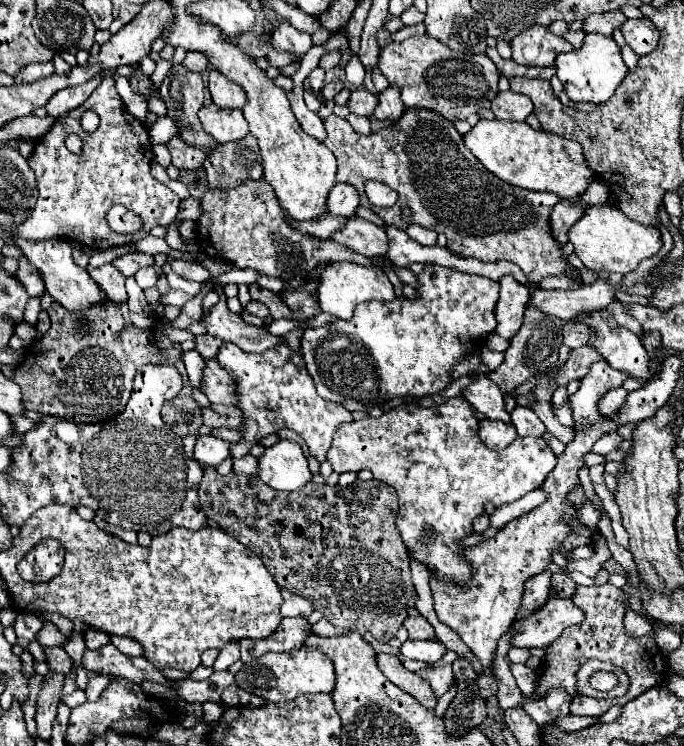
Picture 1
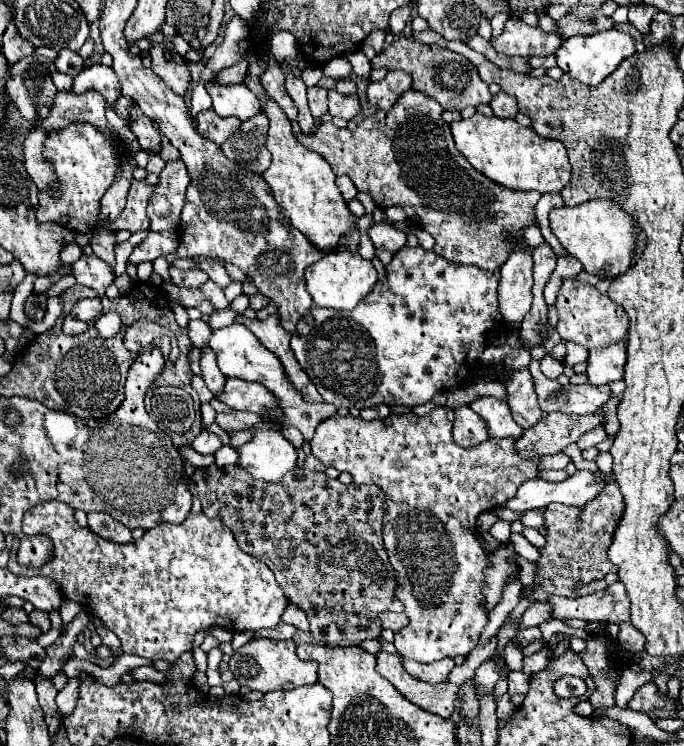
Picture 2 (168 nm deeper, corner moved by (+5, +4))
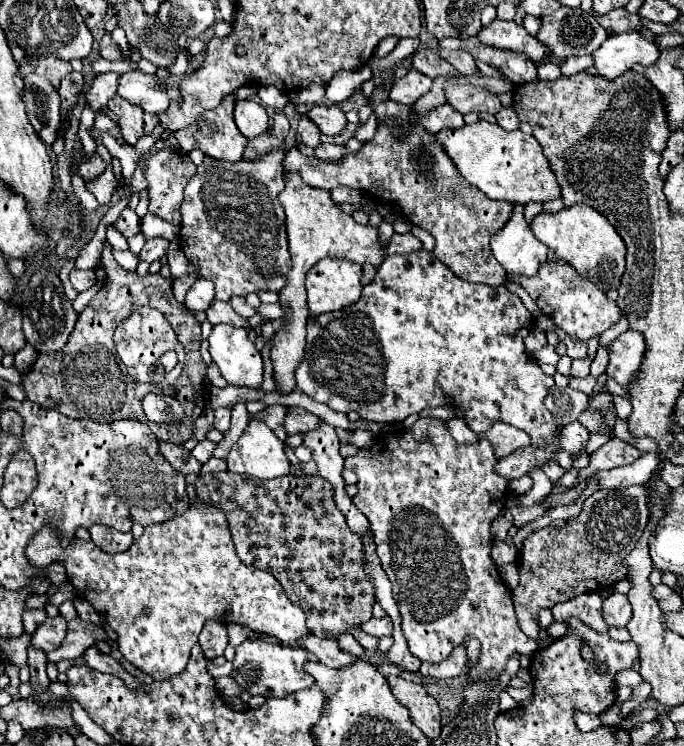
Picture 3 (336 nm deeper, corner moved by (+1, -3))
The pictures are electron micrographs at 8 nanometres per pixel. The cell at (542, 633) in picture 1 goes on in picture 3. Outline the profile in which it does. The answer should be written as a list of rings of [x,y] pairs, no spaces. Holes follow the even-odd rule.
[[[613,592],[611,596],[607,596],[603,600],[601,614],[603,614],[603,618],[605,618],[605,622],[609,626],[625,628],[627,622],[629,622],[629,616],[631,616],[631,608],[629,608],[627,596],[625,594],[619,594],[619,592]]]

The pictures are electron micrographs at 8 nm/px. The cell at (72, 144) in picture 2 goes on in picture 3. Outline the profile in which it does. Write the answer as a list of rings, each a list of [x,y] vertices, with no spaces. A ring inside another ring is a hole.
[[[83,148],[79,150],[79,162],[71,160],[71,172],[81,176],[85,182],[95,180],[97,176],[101,176],[105,172],[105,162],[101,160],[101,156],[97,152],[87,154]]]

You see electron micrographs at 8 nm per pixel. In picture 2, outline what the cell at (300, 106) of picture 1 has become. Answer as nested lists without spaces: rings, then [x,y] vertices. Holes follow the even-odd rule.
[[[267,63],[265,73],[261,75],[261,85],[265,89],[265,93],[275,99],[275,103],[285,111],[285,115],[295,121],[297,119],[297,107],[293,103],[293,99],[289,97],[287,89],[285,89],[285,79],[283,79],[283,71],[277,63]]]

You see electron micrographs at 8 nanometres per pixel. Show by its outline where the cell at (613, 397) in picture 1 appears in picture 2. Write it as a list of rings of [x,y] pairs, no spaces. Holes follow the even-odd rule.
[[[531,361],[531,373],[535,379],[535,391],[539,395],[539,407],[543,413],[575,413],[589,415],[595,413],[611,395],[609,385],[557,385],[557,381],[547,379],[537,361]]]

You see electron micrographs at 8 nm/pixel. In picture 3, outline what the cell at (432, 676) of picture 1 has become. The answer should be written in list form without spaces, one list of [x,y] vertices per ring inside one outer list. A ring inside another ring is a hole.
[[[461,646],[461,648],[455,648],[451,652],[451,656],[439,664],[423,662],[419,672],[421,672],[421,676],[431,676],[431,678],[457,678],[463,672],[465,662],[467,662],[465,646]]]

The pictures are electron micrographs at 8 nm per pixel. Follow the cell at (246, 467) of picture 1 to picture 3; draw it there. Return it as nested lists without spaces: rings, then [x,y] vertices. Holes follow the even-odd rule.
[[[211,458],[203,464],[201,474],[211,474],[211,472],[225,472],[227,470],[227,460],[223,458]]]

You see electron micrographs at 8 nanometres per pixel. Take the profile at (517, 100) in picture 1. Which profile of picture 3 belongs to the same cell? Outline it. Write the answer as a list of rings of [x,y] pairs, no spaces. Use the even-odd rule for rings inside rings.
[[[501,108],[497,114],[497,124],[505,130],[517,130],[519,128],[519,118],[517,118],[517,112],[513,108]]]

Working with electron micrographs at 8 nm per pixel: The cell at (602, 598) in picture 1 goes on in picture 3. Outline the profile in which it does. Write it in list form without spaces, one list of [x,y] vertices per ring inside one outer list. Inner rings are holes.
[[[609,706],[605,712],[599,714],[599,718],[601,718],[601,722],[603,722],[605,726],[619,726],[621,720],[623,720],[621,708],[619,708],[619,706]]]

